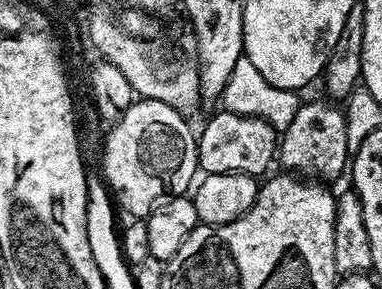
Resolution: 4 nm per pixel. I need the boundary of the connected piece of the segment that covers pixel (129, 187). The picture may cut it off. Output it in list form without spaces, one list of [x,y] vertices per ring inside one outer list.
[[[140,98],[133,102],[130,107],[127,108],[126,111],[120,115],[120,119],[115,121],[115,123],[113,123],[111,127],[109,127],[112,129],[109,130],[108,137],[106,137],[105,140],[103,137],[102,171],[104,174],[104,179],[109,189],[111,189],[111,191],[114,193],[115,203],[119,205],[119,207],[121,204],[121,206],[129,212],[129,217],[146,218],[147,216],[149,216],[150,213],[152,213],[153,208],[155,208],[161,200],[165,199],[166,194],[168,196],[178,196],[187,193],[189,189],[193,187],[194,181],[197,179],[198,176],[198,161],[196,158],[196,141],[198,139],[198,136],[197,133],[194,131],[194,128],[192,132],[191,126],[188,125],[186,121],[184,121],[184,116],[185,113],[181,111],[181,109],[170,106],[166,102],[162,102],[161,100],[145,100],[143,98]]]

